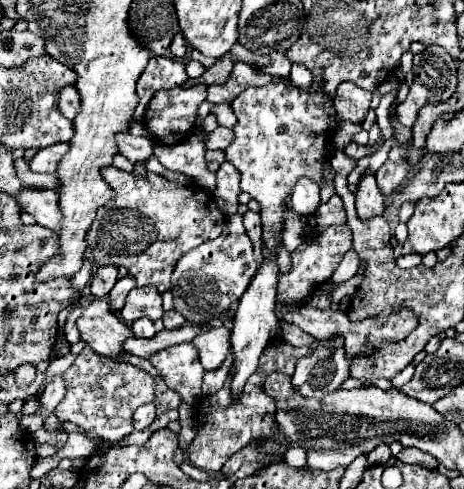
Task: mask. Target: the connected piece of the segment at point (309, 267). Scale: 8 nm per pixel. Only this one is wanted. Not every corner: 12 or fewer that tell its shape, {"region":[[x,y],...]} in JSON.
{"region":[[348,225],[316,227],[278,273],[276,315],[304,307],[352,249]]}

